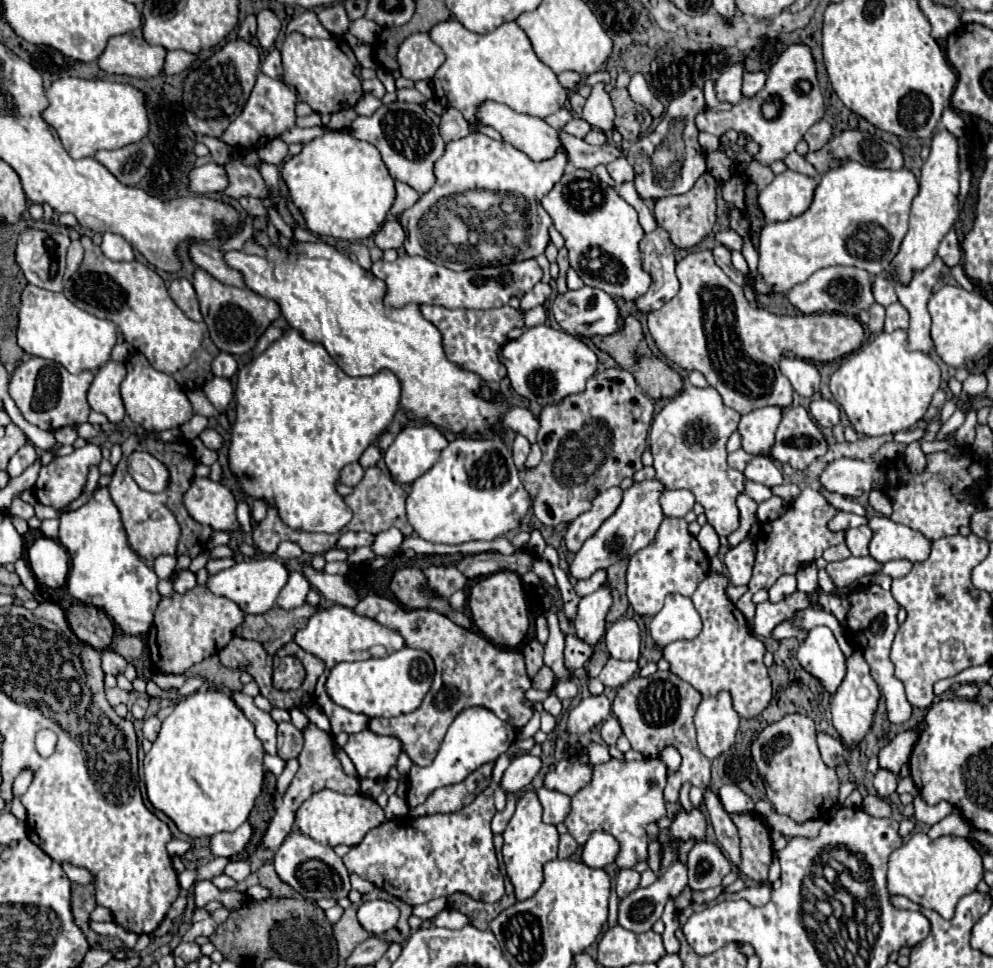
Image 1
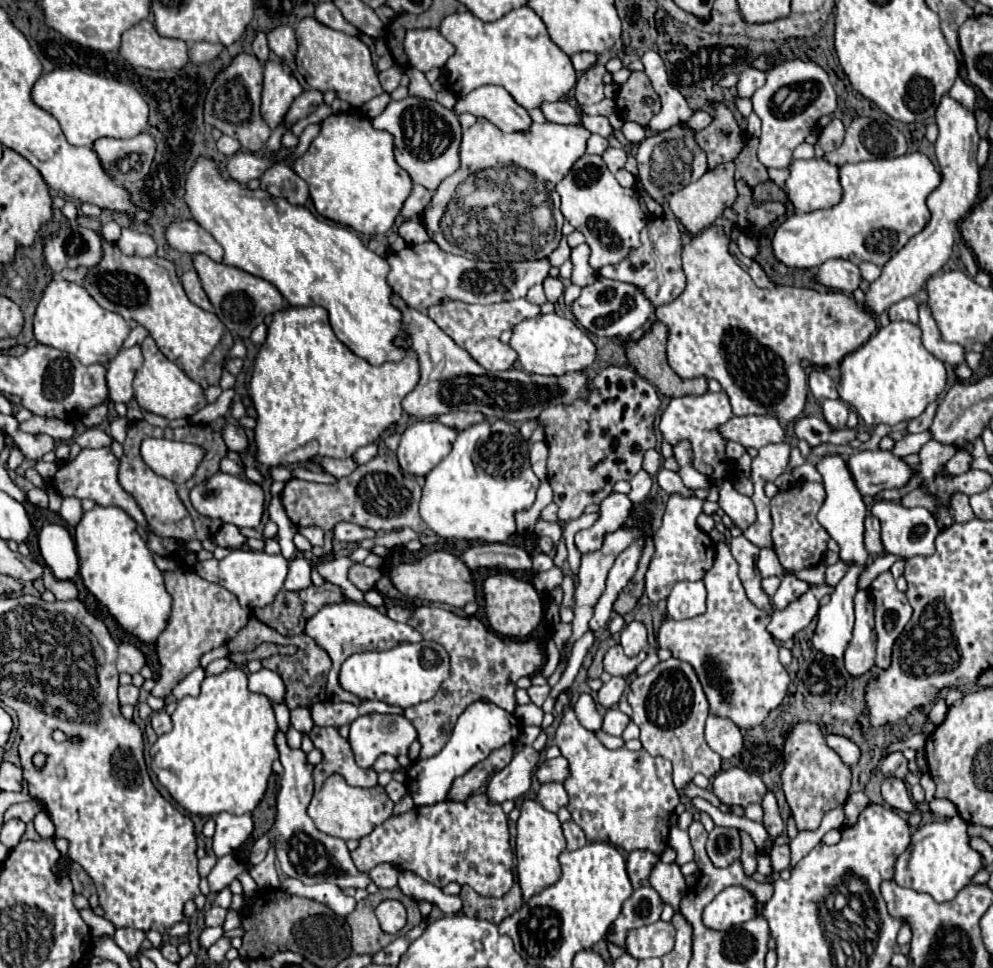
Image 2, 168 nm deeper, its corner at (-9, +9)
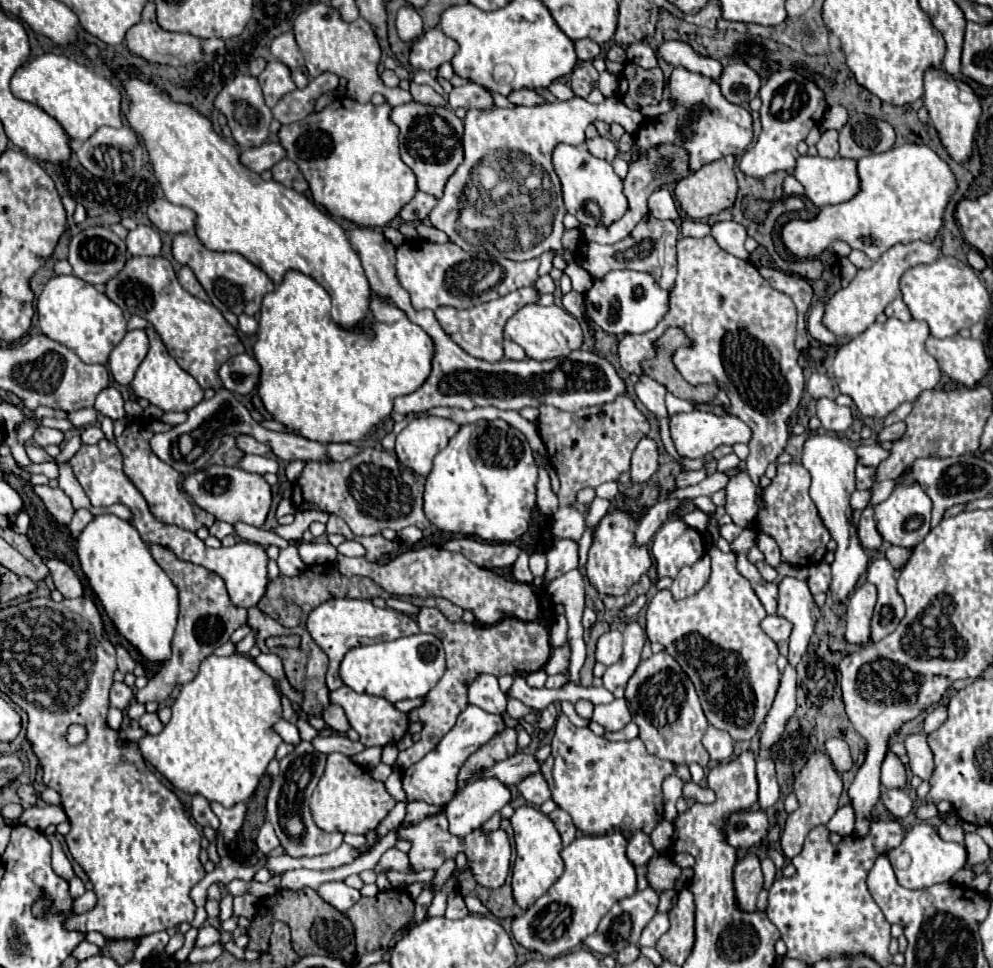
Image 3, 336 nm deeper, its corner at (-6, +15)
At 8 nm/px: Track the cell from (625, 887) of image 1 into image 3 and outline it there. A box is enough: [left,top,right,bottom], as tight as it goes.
[626,833,656,867]

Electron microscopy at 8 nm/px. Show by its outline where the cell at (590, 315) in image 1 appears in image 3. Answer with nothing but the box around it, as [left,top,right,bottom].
[584,271,668,335]

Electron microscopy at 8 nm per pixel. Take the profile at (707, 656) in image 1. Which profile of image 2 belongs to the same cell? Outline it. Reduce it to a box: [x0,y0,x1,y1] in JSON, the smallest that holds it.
[657,543,789,729]

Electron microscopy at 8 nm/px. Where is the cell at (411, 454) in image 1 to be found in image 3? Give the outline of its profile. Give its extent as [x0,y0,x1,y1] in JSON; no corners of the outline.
[396,417,460,475]

